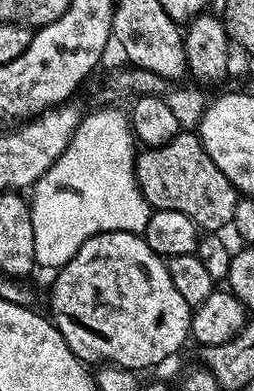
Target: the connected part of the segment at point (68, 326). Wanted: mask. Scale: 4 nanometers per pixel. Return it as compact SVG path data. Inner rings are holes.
M102 231L98 235L92 236L88 241L84 241L84 245L80 245L80 249L76 249L74 256L63 267L57 268L55 275L58 276L55 277L54 288L50 291L50 309L54 313L54 315L52 314L52 322L72 349L74 356L87 364L126 367L130 363L138 363L143 369L149 369L149 367L154 369L169 355L178 355L181 352L181 347L185 345L186 339L188 343L191 338L190 317L192 309L184 301L184 297L180 297L176 285L172 285L172 277L166 268L166 259L156 254L146 244L146 240L141 234L133 231Z

